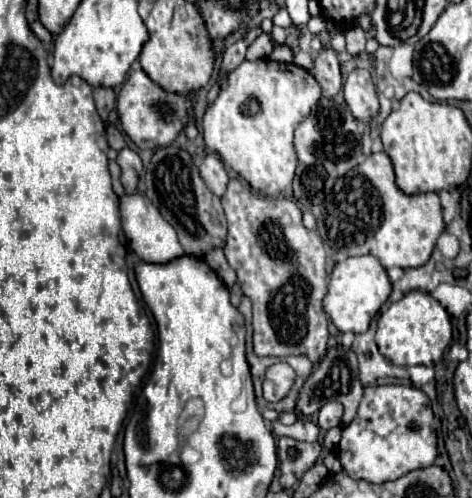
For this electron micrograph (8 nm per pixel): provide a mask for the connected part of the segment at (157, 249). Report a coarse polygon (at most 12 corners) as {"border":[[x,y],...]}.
{"border":[[141,192],[119,198],[129,246],[143,262],[183,256],[175,228]]}

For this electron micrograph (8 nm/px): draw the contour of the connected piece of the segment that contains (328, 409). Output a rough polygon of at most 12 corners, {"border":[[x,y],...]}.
{"border":[[327,402],[319,410],[323,430],[341,426],[343,406]]}

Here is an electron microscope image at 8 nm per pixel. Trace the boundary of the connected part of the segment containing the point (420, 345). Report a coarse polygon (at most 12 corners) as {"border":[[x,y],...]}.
{"border":[[413,290],[381,312],[375,342],[397,366],[433,366],[447,310]]}

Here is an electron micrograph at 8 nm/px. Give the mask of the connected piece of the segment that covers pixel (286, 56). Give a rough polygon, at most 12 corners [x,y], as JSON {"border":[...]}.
{"border":[[273,44],[269,58],[293,62],[293,50],[287,44]]}

